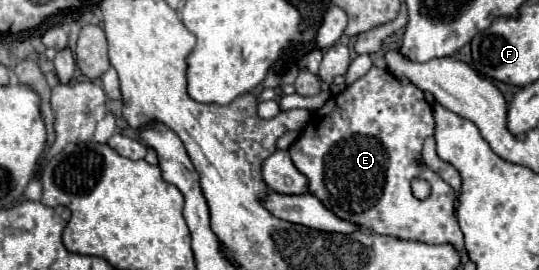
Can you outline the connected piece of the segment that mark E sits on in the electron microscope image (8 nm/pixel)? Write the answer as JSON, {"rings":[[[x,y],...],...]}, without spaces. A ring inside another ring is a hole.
{"rings":[[[372,67],[364,77],[348,85],[342,93],[330,97],[322,109],[314,111],[312,121],[302,129],[300,137],[292,143],[290,157],[296,169],[308,179],[308,191],[326,205],[336,217],[368,229],[376,235],[390,235],[398,239],[422,241],[428,245],[452,243],[458,251],[464,251],[462,231],[454,213],[454,191],[452,187],[428,167],[410,167],[420,159],[420,151],[426,137],[434,135],[432,107],[424,93],[414,85],[400,85],[386,69]],[[426,179],[430,183],[430,195],[416,199],[412,193],[412,181]]]}

